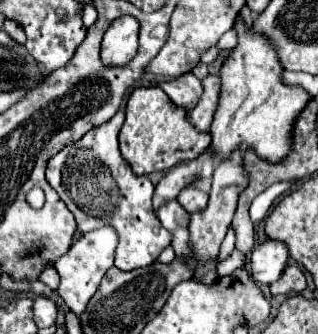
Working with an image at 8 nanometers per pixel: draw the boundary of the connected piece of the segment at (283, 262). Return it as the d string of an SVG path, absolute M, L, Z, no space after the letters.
M265 240L251 252L251 276L257 284L273 284L287 268L291 254L285 242Z

